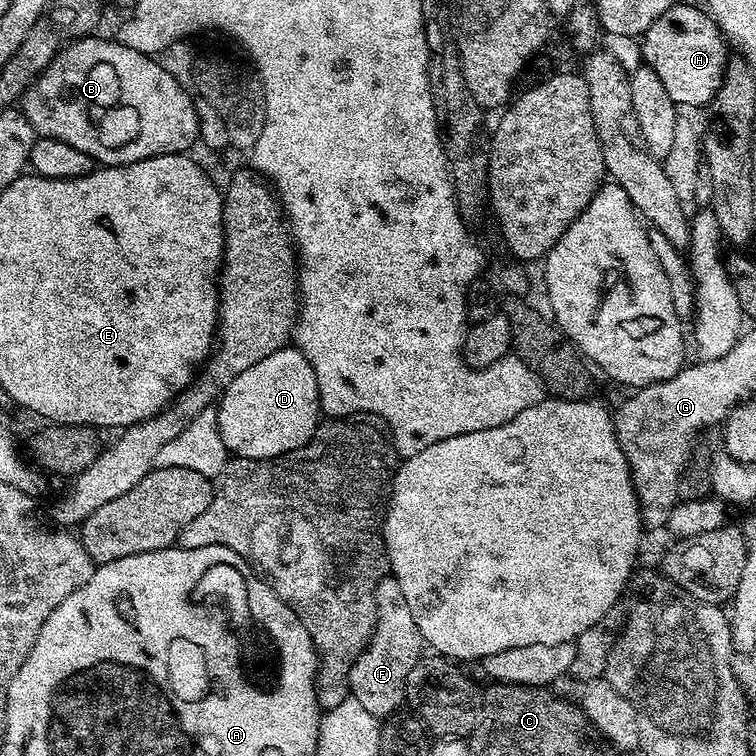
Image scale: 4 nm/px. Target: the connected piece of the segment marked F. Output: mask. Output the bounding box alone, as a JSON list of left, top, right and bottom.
[348,575,425,718]

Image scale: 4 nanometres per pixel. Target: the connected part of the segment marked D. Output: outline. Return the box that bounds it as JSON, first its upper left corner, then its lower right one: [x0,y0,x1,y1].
[214,347,322,460]

